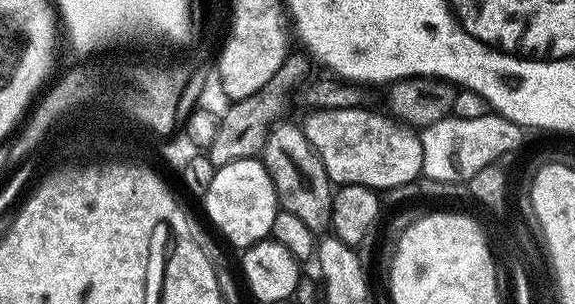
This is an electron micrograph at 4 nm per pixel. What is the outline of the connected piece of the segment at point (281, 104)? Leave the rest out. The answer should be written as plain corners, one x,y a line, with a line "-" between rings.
289,54
284,64
278,69
278,73
274,73
274,77
270,77
270,81
266,81
266,85
262,85
262,89
258,89
256,95
237,99
228,105
232,107
222,111
218,133
211,145
206,148
208,160
215,167
221,167
239,159
254,159
263,152
269,132
287,116
284,114
288,111
288,98
307,81
308,74
312,71
308,61
310,62
310,59
307,54

